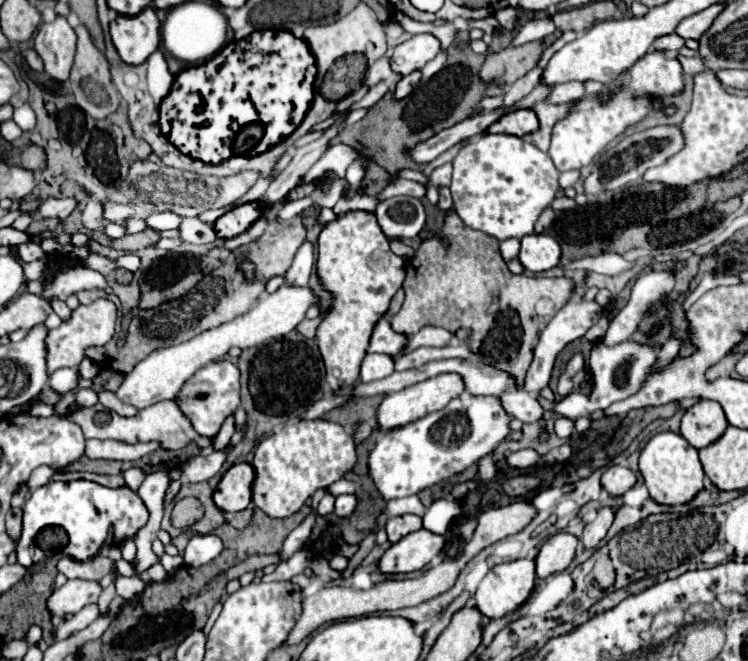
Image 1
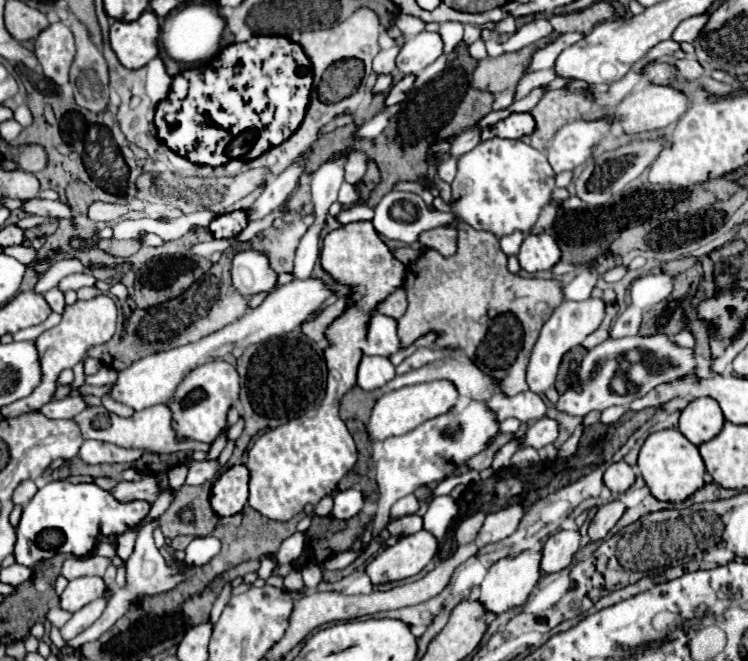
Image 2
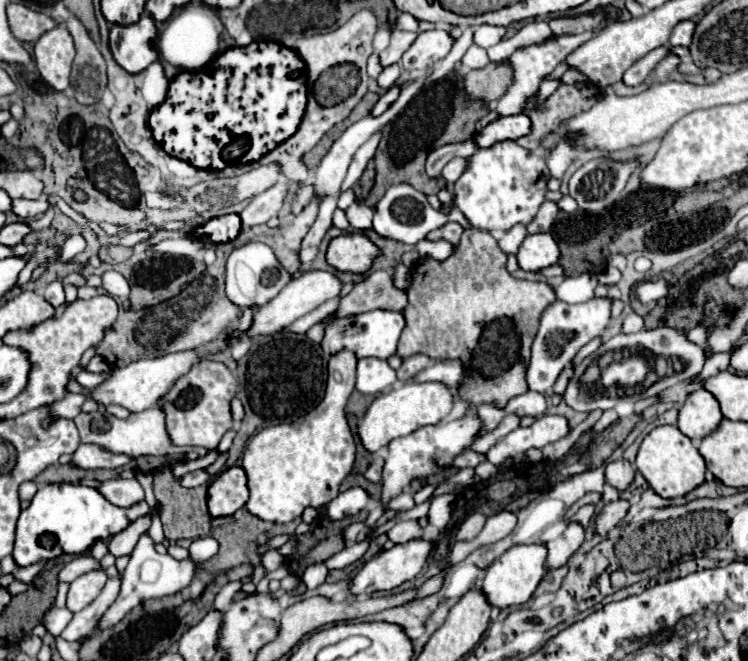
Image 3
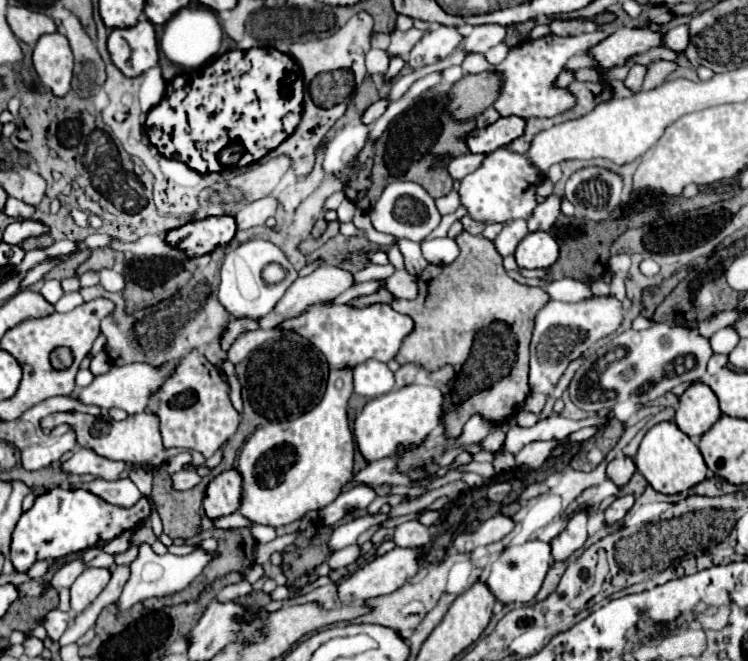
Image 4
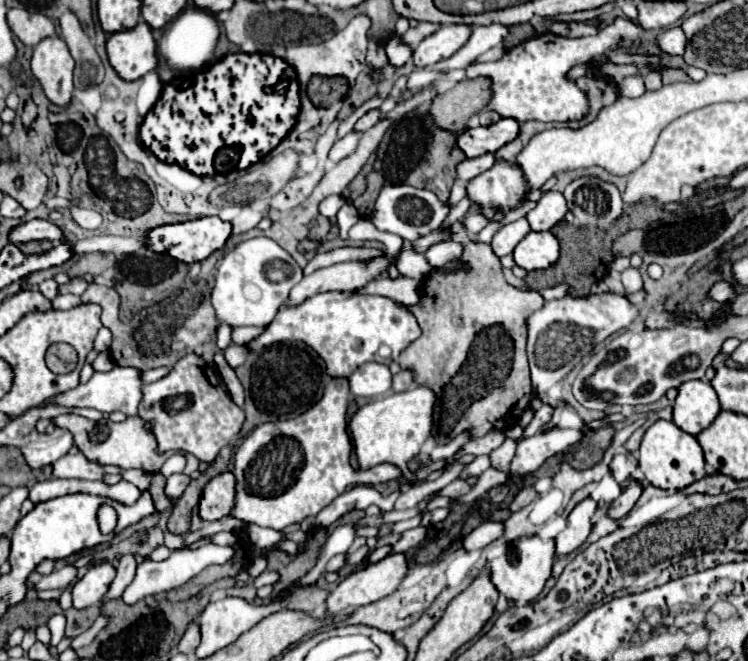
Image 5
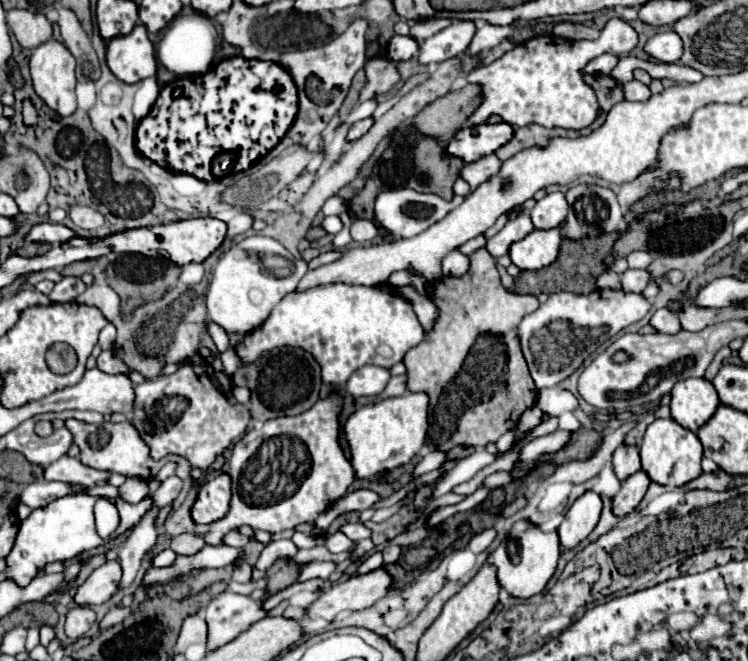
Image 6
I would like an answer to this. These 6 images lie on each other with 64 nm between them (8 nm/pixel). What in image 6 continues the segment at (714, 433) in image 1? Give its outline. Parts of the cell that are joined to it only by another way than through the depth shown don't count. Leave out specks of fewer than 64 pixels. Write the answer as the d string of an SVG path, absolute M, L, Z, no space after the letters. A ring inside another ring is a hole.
M706 378L680 380L672 388L672 418L686 430L696 432L720 406L716 388Z

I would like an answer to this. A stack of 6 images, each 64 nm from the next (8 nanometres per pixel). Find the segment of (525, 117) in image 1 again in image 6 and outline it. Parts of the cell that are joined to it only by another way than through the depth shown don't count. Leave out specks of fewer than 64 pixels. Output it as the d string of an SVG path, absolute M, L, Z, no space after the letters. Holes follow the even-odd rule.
M508 122L464 126L450 140L446 152L452 156L460 156L464 162L474 162L482 156L496 152L500 146L510 142L512 136L514 136L514 128Z

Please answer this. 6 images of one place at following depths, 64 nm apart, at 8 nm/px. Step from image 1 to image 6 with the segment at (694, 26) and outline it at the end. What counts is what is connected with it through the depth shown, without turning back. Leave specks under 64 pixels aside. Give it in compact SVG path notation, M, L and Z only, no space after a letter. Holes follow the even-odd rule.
M666 30L646 42L646 52L660 62L678 62L682 56L682 40L676 32Z

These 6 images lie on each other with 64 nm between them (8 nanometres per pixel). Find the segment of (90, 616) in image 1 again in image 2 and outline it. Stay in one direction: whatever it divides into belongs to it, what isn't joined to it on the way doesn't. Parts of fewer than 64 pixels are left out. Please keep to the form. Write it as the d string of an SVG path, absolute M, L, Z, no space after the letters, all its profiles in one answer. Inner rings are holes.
M98 598L98 600L90 602L90 604L86 604L82 610L74 612L72 618L60 628L62 638L64 638L64 640L70 640L70 638L74 638L76 634L80 634L82 630L86 630L90 624L94 624L96 618L98 618L98 616L102 614L102 610L106 608L106 604L108 604L106 598Z

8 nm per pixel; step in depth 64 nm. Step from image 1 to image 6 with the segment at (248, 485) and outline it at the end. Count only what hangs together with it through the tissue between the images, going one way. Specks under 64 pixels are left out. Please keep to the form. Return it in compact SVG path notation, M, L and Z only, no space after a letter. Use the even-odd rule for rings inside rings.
M220 474L218 478L206 482L192 508L192 518L196 524L210 524L226 516L230 508L230 476Z

